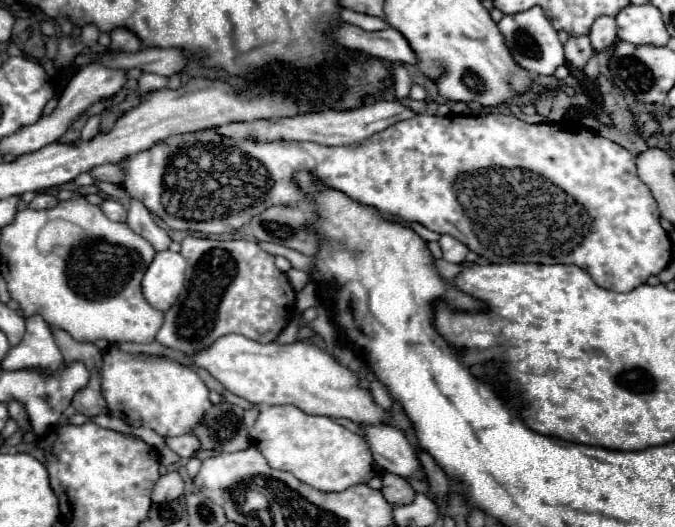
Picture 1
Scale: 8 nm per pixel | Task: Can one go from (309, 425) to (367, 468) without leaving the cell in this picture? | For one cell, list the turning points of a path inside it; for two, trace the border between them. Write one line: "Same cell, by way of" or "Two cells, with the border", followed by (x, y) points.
Same cell, by way of (350, 450)

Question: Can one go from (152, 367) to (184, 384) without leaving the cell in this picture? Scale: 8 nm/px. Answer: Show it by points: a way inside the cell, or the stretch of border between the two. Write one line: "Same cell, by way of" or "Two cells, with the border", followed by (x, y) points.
Same cell, by way of (170, 370)

